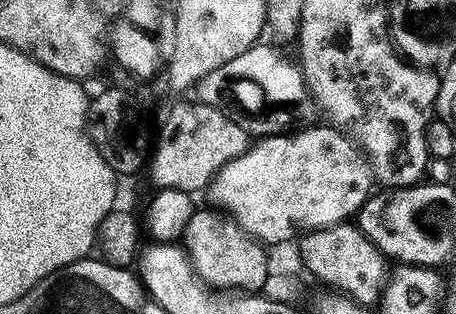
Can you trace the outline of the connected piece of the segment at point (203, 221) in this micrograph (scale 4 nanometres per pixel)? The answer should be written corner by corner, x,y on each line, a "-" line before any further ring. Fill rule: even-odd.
219,209
211,210
193,210
182,236
182,246
188,252
194,273
213,289
259,292
270,272
268,255
264,252
267,250
241,229
231,215

